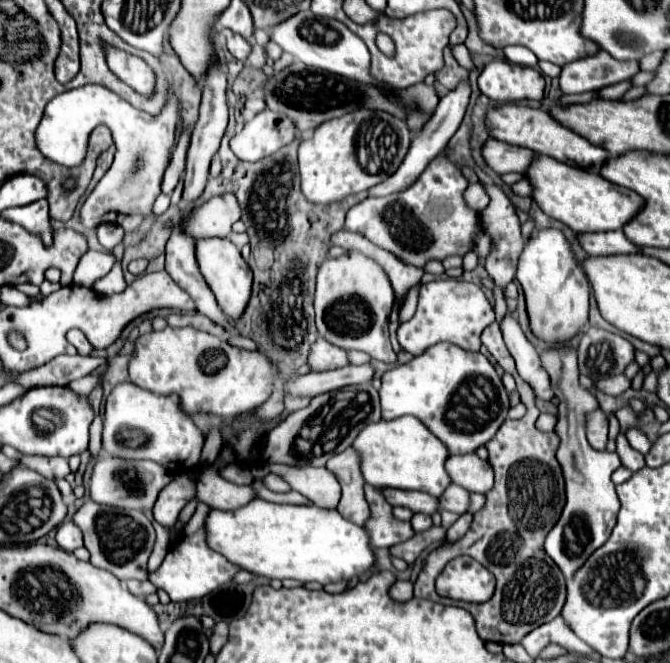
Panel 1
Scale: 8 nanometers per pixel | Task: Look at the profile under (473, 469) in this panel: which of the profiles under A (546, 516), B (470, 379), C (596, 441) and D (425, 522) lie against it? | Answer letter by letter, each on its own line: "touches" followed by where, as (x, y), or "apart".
A: touches (494, 476)
B: touches (462, 453)
C: apart
D: apart

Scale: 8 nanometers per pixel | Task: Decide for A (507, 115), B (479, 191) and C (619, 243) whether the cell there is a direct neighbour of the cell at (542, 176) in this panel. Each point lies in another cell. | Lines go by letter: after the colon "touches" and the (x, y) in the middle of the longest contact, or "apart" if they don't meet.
A: touches (568, 164)
B: apart
C: touches (600, 231)

